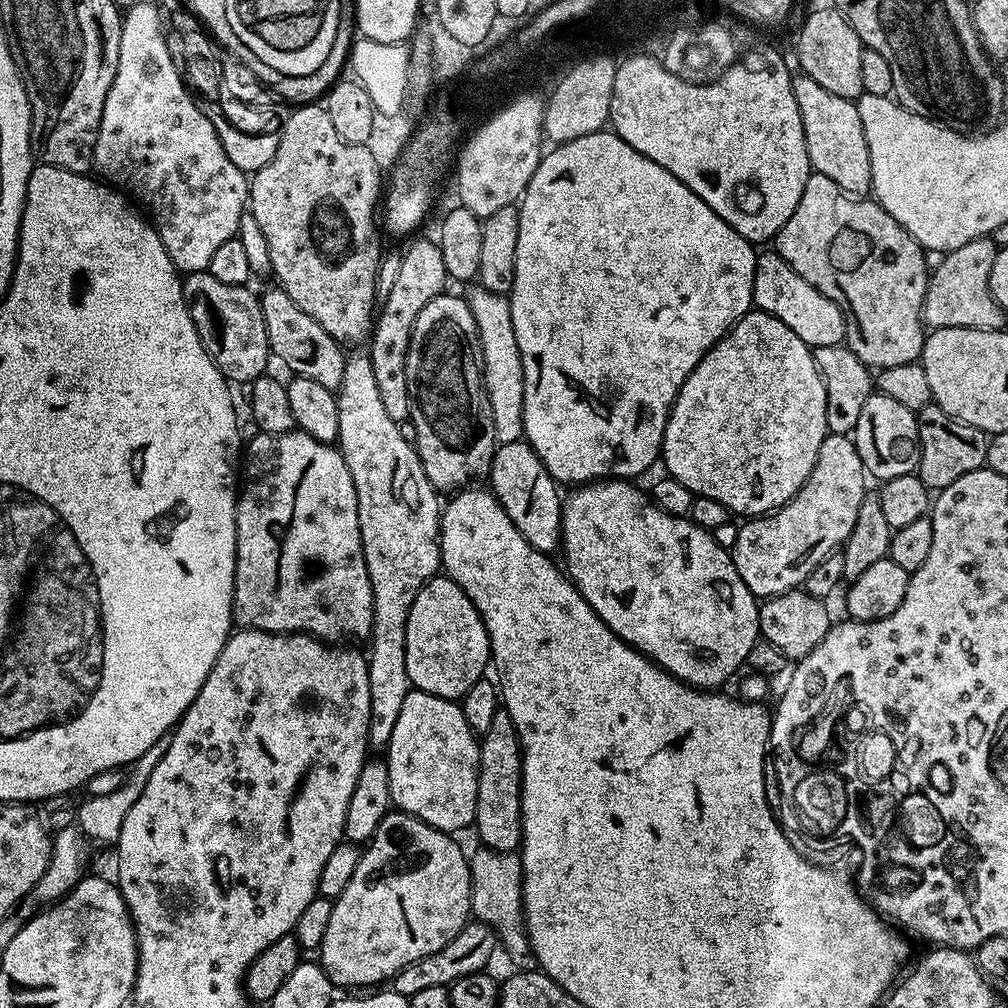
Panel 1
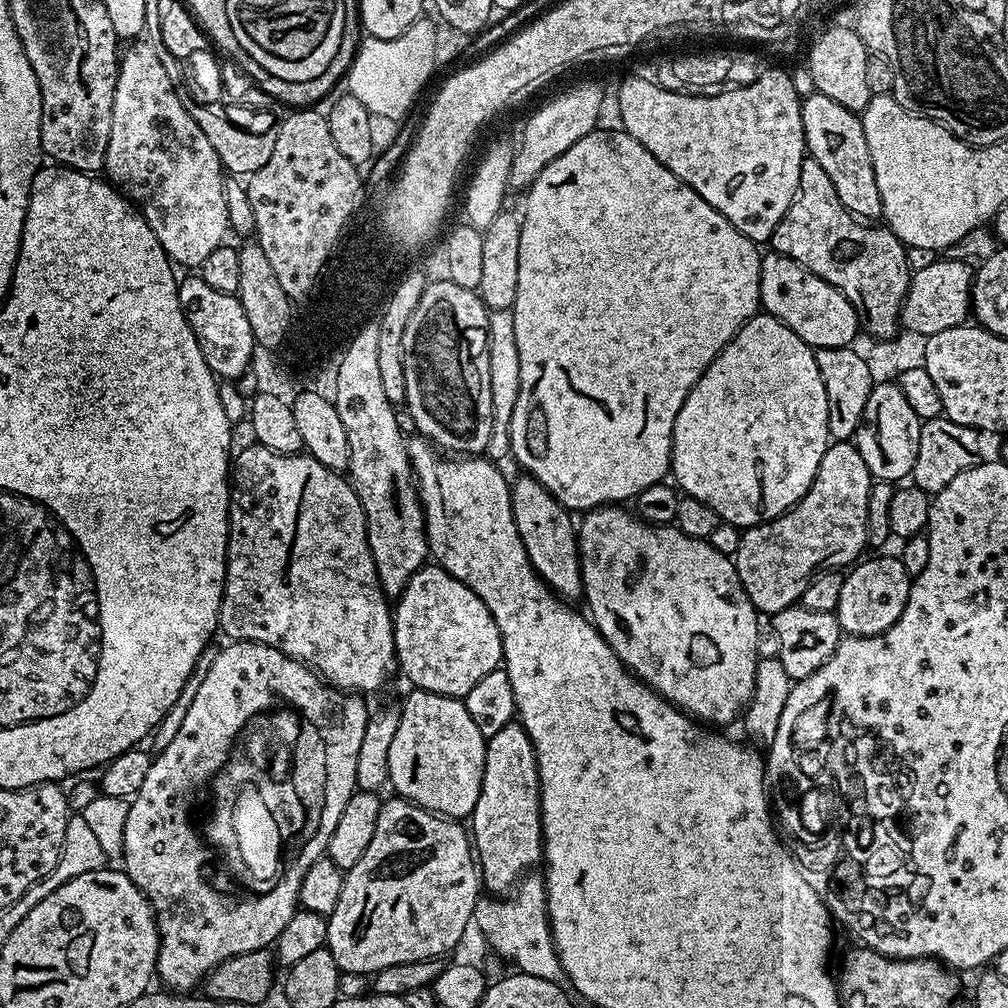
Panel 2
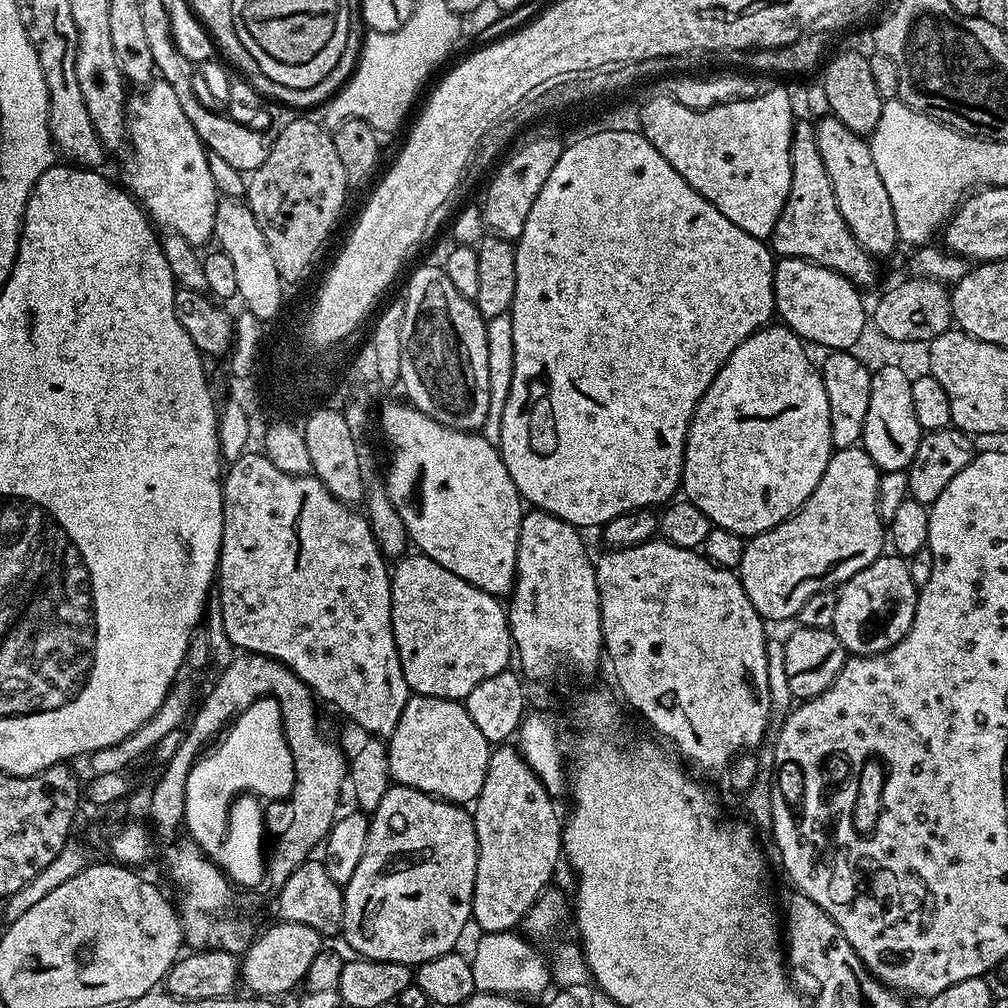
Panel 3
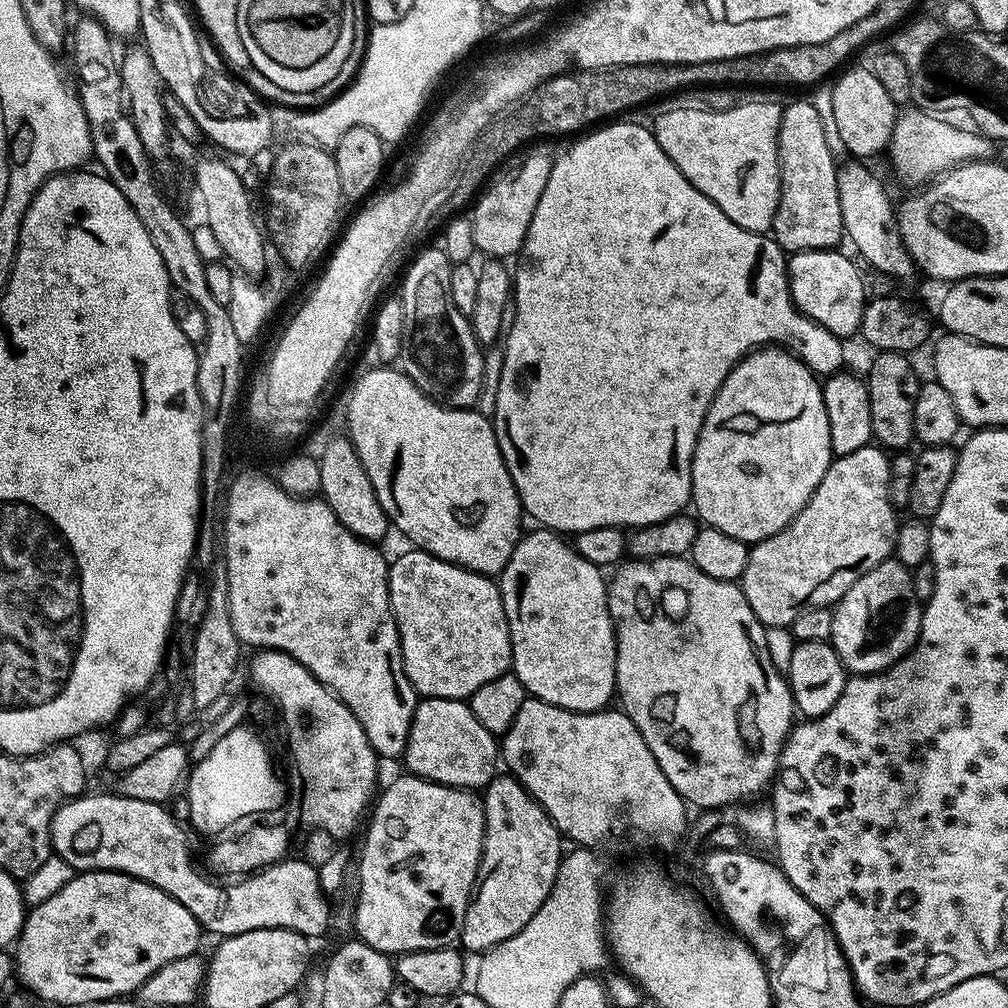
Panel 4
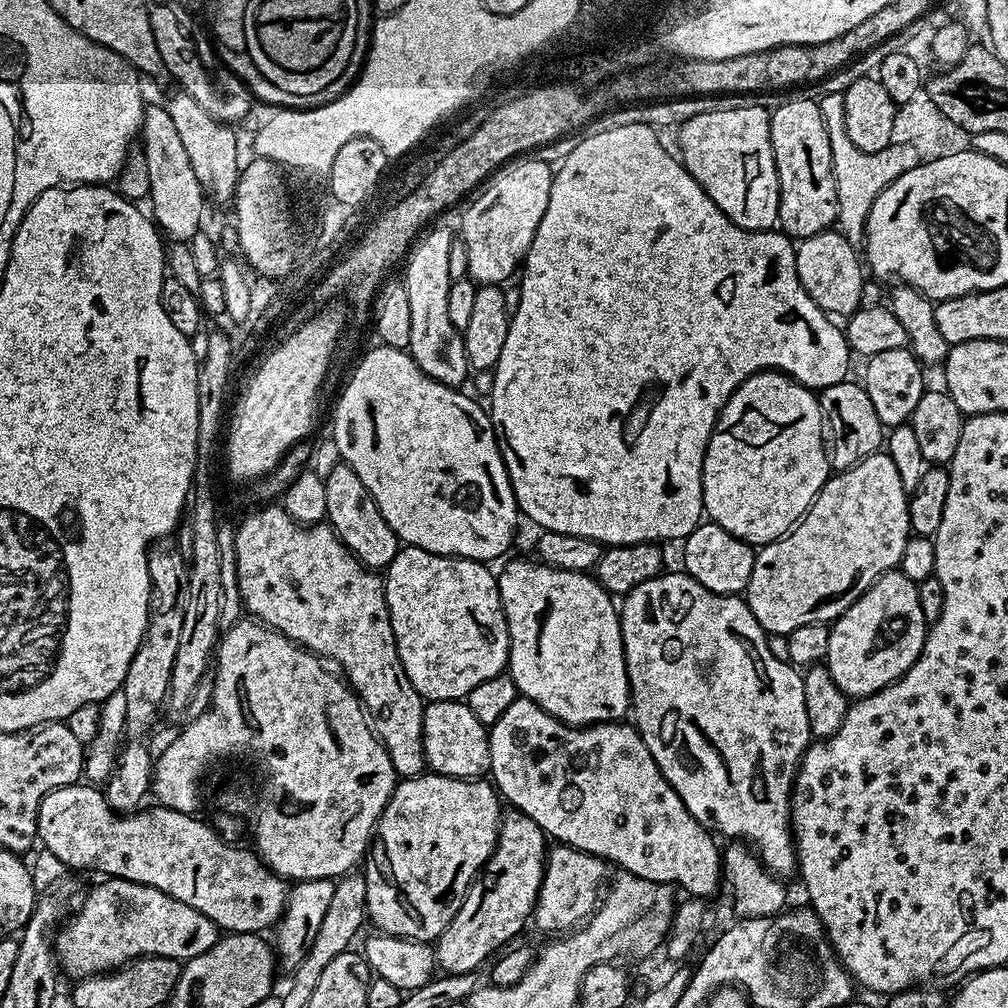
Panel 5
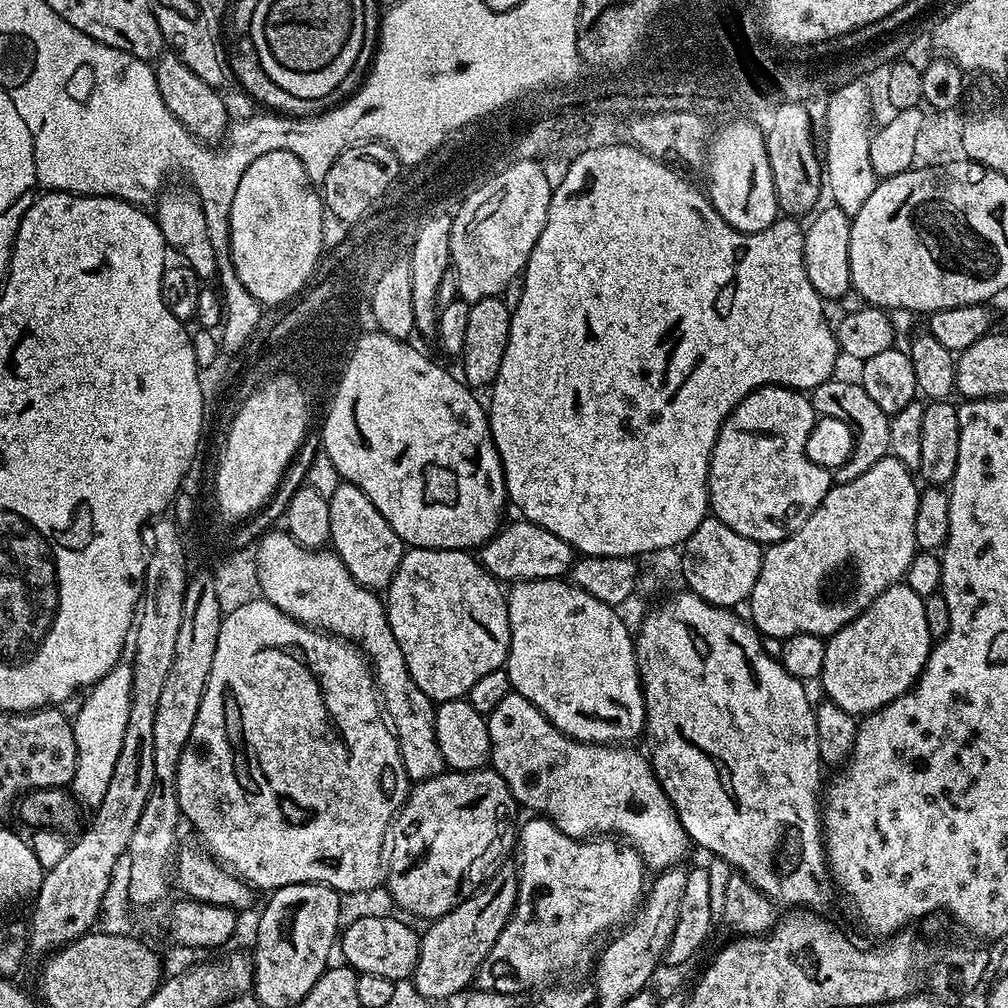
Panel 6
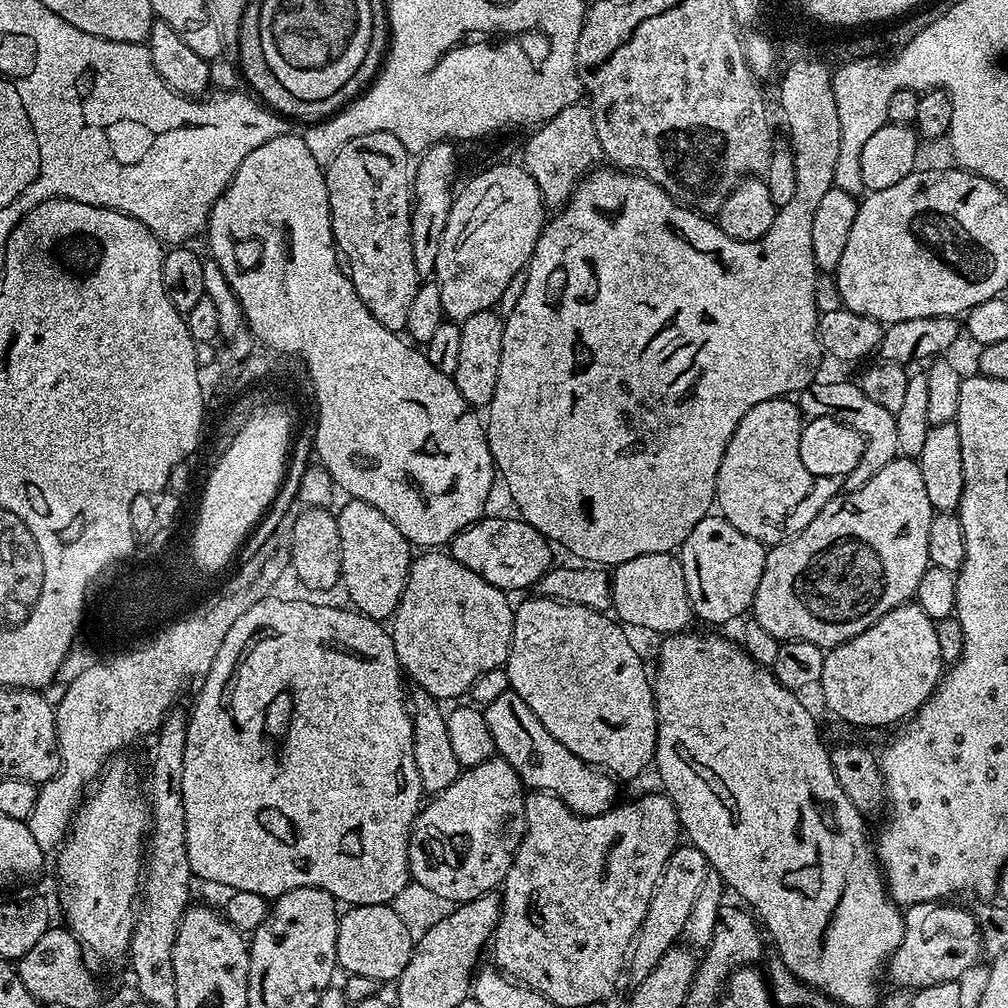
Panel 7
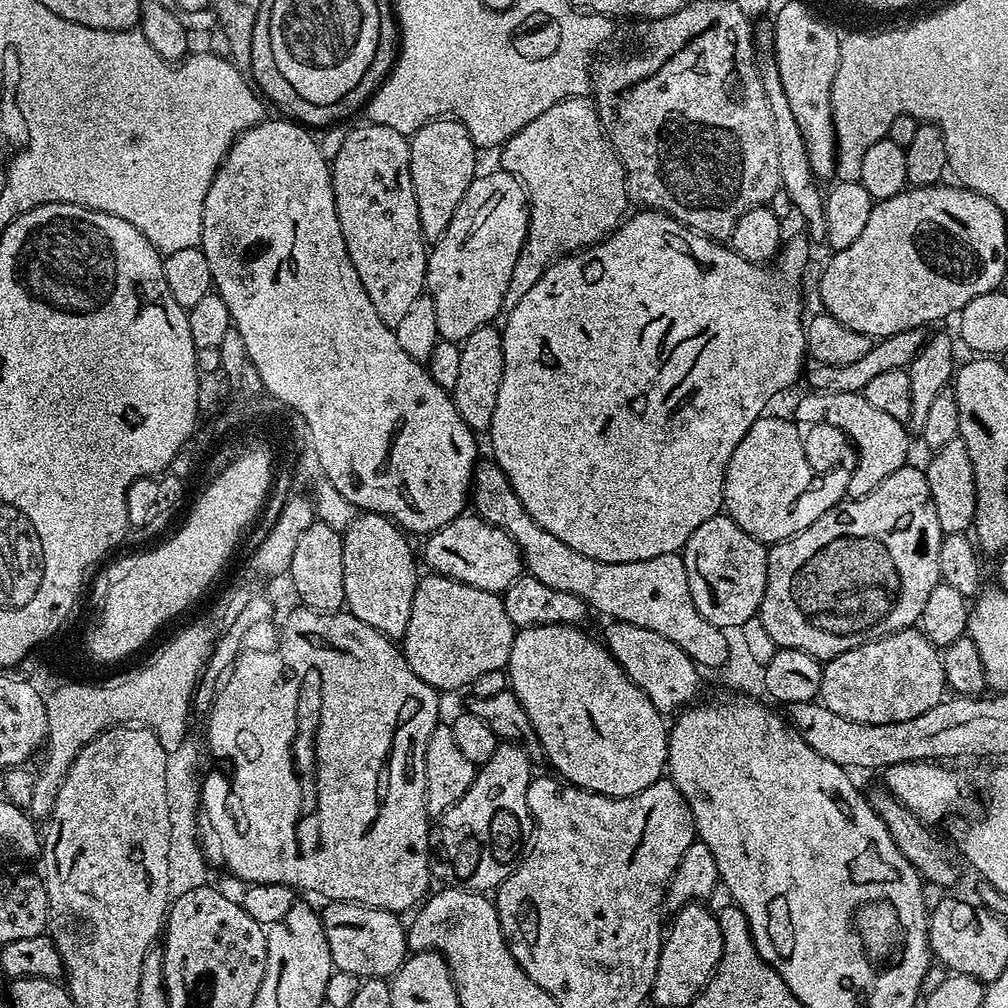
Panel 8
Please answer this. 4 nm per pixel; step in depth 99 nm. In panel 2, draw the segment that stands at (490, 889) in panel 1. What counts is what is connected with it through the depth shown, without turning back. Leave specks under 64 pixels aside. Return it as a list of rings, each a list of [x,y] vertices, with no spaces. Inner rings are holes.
[[[525,874],[520,883],[501,904],[481,898],[476,901],[472,915],[474,928],[484,935],[484,940],[504,960],[509,960],[517,972],[531,974],[534,978],[546,978],[546,982],[564,984],[566,977],[562,962],[552,941],[552,927],[548,921],[548,899],[544,877],[540,874]]]

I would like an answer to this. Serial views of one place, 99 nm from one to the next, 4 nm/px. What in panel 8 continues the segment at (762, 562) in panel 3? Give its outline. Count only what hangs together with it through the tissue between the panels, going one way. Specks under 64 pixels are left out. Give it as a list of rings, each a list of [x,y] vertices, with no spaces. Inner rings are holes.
[[[924,468],[894,470],[870,494],[830,506],[818,522],[768,548],[768,573],[759,617],[777,648],[793,648],[827,662],[846,650],[889,632],[911,628],[922,614],[930,590],[941,583],[938,546],[942,535]]]

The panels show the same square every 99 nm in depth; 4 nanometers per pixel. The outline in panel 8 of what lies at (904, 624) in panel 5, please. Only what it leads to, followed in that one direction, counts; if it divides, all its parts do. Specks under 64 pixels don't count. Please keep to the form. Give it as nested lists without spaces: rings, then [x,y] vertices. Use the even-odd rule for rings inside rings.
[[[915,627],[889,632],[827,661],[823,665],[819,699],[834,714],[850,718],[850,722],[885,724],[918,718],[918,714],[926,714],[926,710],[945,699],[944,667],[940,658],[937,645],[931,644]]]

